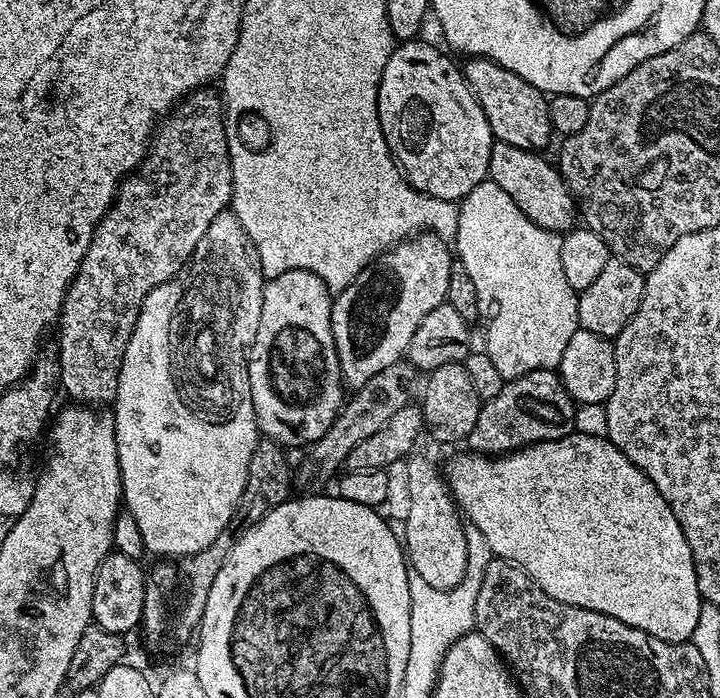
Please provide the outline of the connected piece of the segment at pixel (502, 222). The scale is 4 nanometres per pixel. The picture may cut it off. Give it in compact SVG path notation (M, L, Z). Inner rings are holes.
M486 178L470 194L459 201L454 233L454 252L458 263L470 274L474 290L478 290L478 306L488 320L488 345L486 351L490 362L498 366L498 374L506 375L506 368L522 366L528 371L534 354L532 350L548 350L548 342L566 342L566 336L574 338L580 328L580 305L578 293L566 282L562 271L561 237L554 232L540 228L520 209L491 178Z

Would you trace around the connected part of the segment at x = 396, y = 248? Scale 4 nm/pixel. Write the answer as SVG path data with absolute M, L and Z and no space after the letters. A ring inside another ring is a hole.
M420 234L409 235L385 248L372 263L367 264L361 270L358 278L350 282L350 286L346 286L346 290L339 292L333 299L332 333L336 339L340 370L343 379L349 385L352 383L352 386L359 386L370 382L370 378L382 374L386 366L401 363L410 346L410 338L414 338L414 330L418 330L422 318L426 318L430 310L434 310L439 304L447 301L454 263L453 249L443 235L418 235Z

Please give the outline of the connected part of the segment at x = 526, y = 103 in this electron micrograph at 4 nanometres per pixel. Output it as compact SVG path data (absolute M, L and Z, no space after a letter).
M472 60L463 65L464 79L476 95L476 101L482 106L482 114L486 114L486 122L490 122L493 137L499 143L518 146L527 152L544 150L554 139L550 114L548 113L549 97L540 89L530 86L518 74L498 66L492 61Z

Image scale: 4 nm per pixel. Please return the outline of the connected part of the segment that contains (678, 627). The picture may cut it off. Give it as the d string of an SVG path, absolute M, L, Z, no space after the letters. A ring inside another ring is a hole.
M574 430L569 436L563 436L561 440L530 444L509 451L507 454L481 454L476 450L465 451L461 456L456 456L449 462L446 484L463 519L474 525L482 534L482 538L486 538L488 551L493 557L509 560L511 564L522 569L543 592L550 594L550 598L558 602L610 614L610 618L618 618L618 622L626 622L626 626L634 626L646 634L654 634L654 638L662 638L675 644L691 641L694 626L698 626L702 615L702 597L698 590L696 567L694 558L690 554L690 546L686 542L686 534L682 534L682 526L678 526L678 518L674 518L674 510L670 510L666 498L658 494L658 486L654 486L654 482L650 482L650 478L646 478L646 474L642 474L642 470L638 470L638 466L634 466L630 458L626 458L626 454L616 449L611 440L598 436L587 436Z

